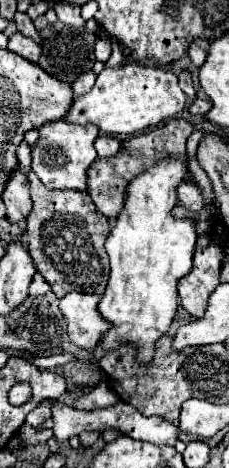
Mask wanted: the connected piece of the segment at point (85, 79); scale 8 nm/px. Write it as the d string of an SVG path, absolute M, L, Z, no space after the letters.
M90 71L90 73L82 73L82 75L80 75L72 85L70 85L74 97L80 97L80 95L88 93L88 91L92 89L94 81L96 81L96 73L94 73L94 71Z

